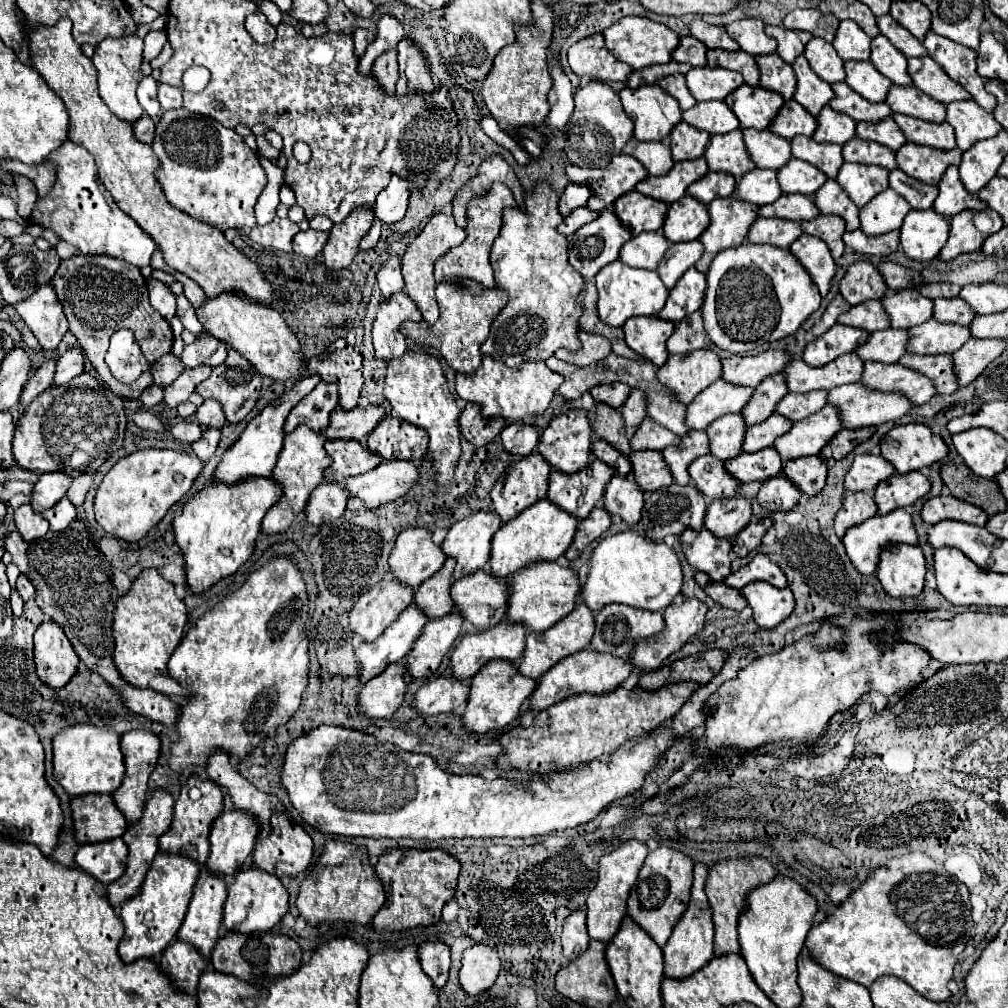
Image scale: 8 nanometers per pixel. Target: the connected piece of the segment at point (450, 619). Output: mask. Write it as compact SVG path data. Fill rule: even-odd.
M452 612L442 620L432 620L424 626L414 648L406 656L406 674L412 676L412 680L428 680L436 672L442 658L454 646L462 622L464 620Z

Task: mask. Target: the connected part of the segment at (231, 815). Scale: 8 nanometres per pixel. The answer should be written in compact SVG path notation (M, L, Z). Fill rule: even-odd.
M222 812L210 830L210 856L206 870L214 876L234 876L254 848L258 822L242 812Z

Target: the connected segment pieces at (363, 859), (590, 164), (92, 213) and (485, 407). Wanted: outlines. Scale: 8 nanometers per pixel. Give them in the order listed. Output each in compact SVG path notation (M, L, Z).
M330 840L324 846L324 852L316 862L314 870L302 882L296 906L300 916L312 926L318 926L322 922L334 924L340 920L366 926L374 918L378 908L382 908L384 900L386 894L382 882L378 880L374 868L370 866L364 846Z
M588 82L574 94L576 108L570 116L570 124L564 128L566 156L572 164L582 168L604 168L612 156L620 154L624 144L632 138L634 124L626 116L618 94L604 82Z
M66 140L66 144L62 144L62 148L54 152L54 156L48 156L48 160L58 164L56 184L46 198L36 202L36 208L30 216L32 224L54 230L60 240L76 246L84 254L110 254L120 260L132 262L138 268L148 266L154 252L158 250L156 242L116 206L98 178L92 156L82 146Z
M484 356L480 368L476 368L470 376L456 374L456 392L462 400L478 404L484 418L500 416L506 422L522 422L526 416L542 414L550 406L560 384L562 376L552 372L544 362L522 362L516 368L508 368L490 356Z

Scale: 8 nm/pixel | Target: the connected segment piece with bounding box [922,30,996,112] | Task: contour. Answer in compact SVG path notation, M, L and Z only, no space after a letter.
M932 30L926 34L926 40L922 44L928 50L928 56L936 60L956 84L968 90L972 94L972 100L980 108L984 108L986 112L994 110L996 98L984 90L984 78L980 78L976 72L976 52L974 50L962 44L950 42L948 38L934 34Z

